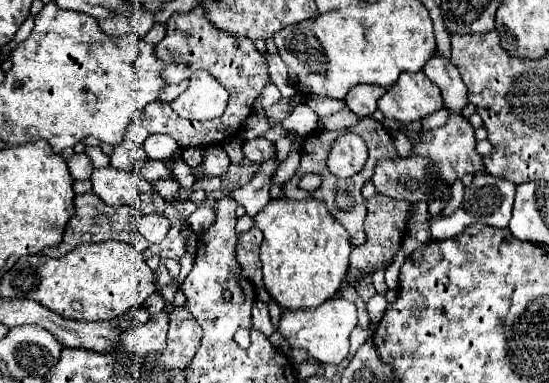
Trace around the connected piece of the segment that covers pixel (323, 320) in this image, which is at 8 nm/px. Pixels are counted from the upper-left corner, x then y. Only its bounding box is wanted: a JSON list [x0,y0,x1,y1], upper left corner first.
[278,296,356,364]

